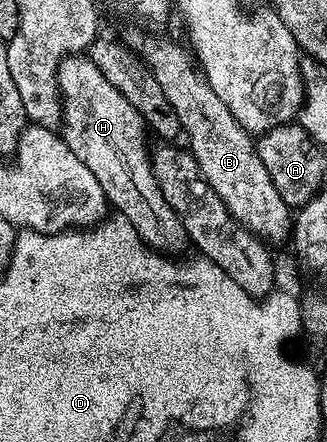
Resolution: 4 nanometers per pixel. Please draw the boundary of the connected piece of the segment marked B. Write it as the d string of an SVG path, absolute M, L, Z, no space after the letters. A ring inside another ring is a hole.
M149 38L143 44L142 57L157 84L161 84L161 92L165 92L169 104L173 104L177 120L181 120L185 138L187 134L186 145L199 165L198 173L248 232L271 244L282 238L290 239L292 207L287 206L285 200L281 200L281 192L273 188L273 180L269 180L269 172L265 172L265 164L261 164L261 156L255 151L256 139L235 119L233 112L225 108L221 96L213 92L206 76L184 50L171 38Z

